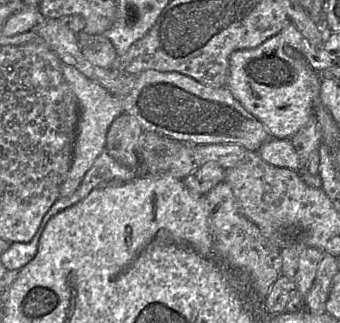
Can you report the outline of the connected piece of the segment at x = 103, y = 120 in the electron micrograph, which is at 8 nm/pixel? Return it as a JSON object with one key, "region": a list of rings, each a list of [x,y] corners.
{"region":[[[61,65],[64,79],[74,92],[79,109],[76,138],[74,142],[73,158],[70,170],[62,183],[59,196],[69,197],[80,186],[84,175],[91,168],[96,158],[104,151],[106,136],[113,121],[124,113],[120,101],[109,93],[98,82],[89,79],[72,65]]]}

